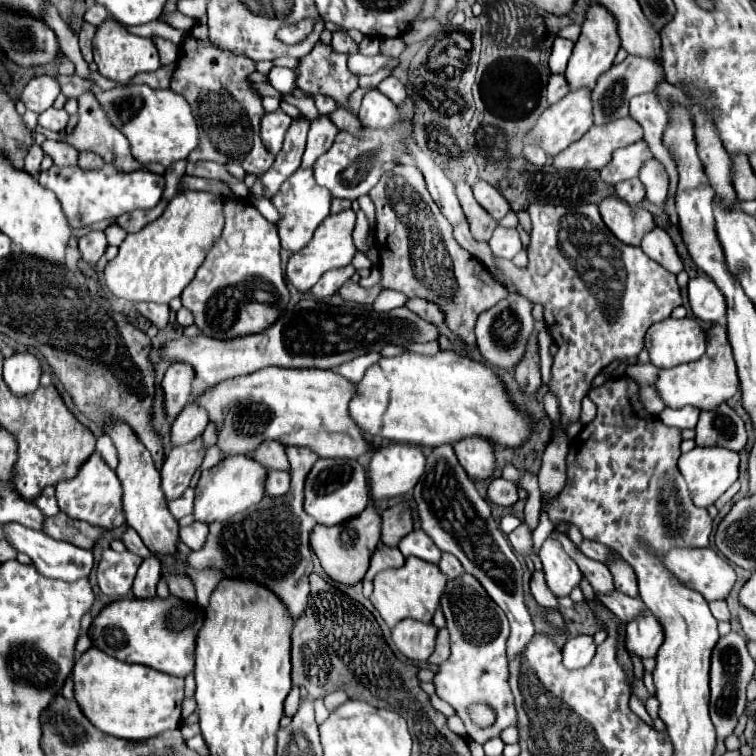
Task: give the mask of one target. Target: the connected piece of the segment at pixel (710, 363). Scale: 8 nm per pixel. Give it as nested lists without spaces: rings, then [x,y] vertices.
[[[713,324],[709,330],[705,330],[705,338],[707,338],[707,350],[699,360],[659,372],[655,386],[665,406],[683,408],[689,404],[689,406],[697,406],[699,410],[715,410],[715,406],[727,402],[737,394],[739,378],[737,378],[737,366],[733,360],[731,344],[727,340],[727,328],[721,324]]]

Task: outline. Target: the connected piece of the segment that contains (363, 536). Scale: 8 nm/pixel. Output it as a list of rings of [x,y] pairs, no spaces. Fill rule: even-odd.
[[[369,504],[359,516],[339,524],[339,526],[315,526],[311,532],[311,550],[319,558],[325,574],[341,584],[353,586],[363,580],[369,568],[369,556],[377,548],[381,538],[381,516],[373,504]]]

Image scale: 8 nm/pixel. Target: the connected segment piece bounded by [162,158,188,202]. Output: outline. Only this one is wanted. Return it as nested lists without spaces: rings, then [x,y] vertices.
[[[182,159],[170,165],[165,173],[165,189],[162,198],[168,202],[178,193],[181,176],[186,172],[188,159]]]

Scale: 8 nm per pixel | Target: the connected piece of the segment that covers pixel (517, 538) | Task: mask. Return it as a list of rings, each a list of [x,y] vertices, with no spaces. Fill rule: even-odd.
[[[525,522],[509,534],[509,542],[511,542],[511,546],[517,554],[531,558],[531,562],[535,564],[535,570],[541,570],[541,560],[539,560],[535,548],[533,548],[533,536],[531,536],[531,530]]]

